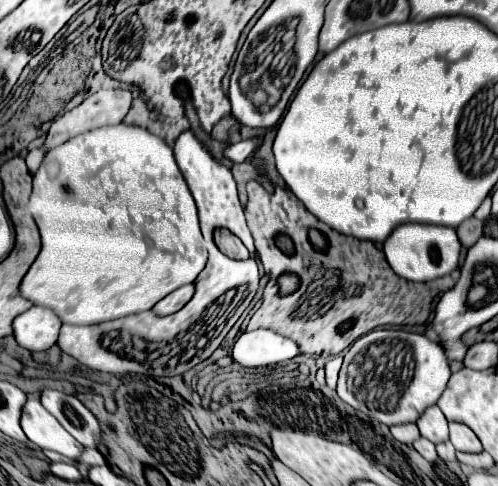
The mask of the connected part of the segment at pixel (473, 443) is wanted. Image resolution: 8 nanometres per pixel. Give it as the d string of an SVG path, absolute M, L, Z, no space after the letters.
M450 422L450 442L460 452L482 452L478 436L468 426L458 422Z

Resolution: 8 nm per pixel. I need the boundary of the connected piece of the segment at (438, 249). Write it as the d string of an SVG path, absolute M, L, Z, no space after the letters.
M402 224L384 242L384 254L390 268L410 282L430 282L458 268L460 242L454 228L432 224Z

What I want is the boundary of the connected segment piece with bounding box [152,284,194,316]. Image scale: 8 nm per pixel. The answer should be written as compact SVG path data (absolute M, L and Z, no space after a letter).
M186 284L182 288L178 288L176 292L168 294L164 300L160 300L156 304L156 308L152 308L158 316L166 316L166 314L174 314L178 312L190 298L194 296L194 284Z

